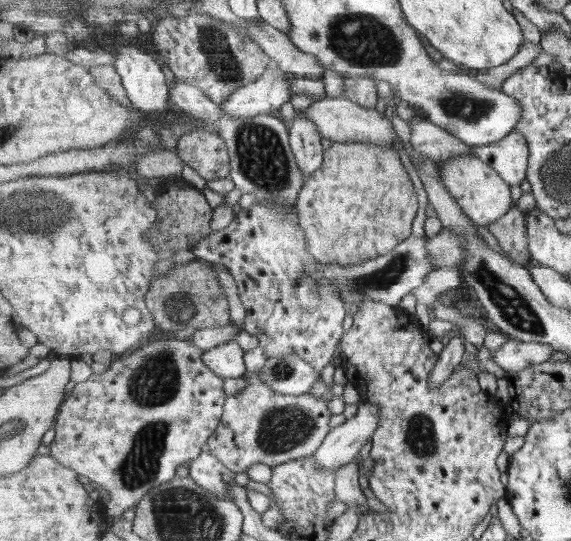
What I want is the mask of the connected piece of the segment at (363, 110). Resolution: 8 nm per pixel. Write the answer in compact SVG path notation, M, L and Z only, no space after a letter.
M344 96L315 101L305 110L296 111L294 118L300 115L313 121L318 126L320 135L332 142L370 142L394 148L396 133L390 120L380 115L374 107L372 109L364 107Z

